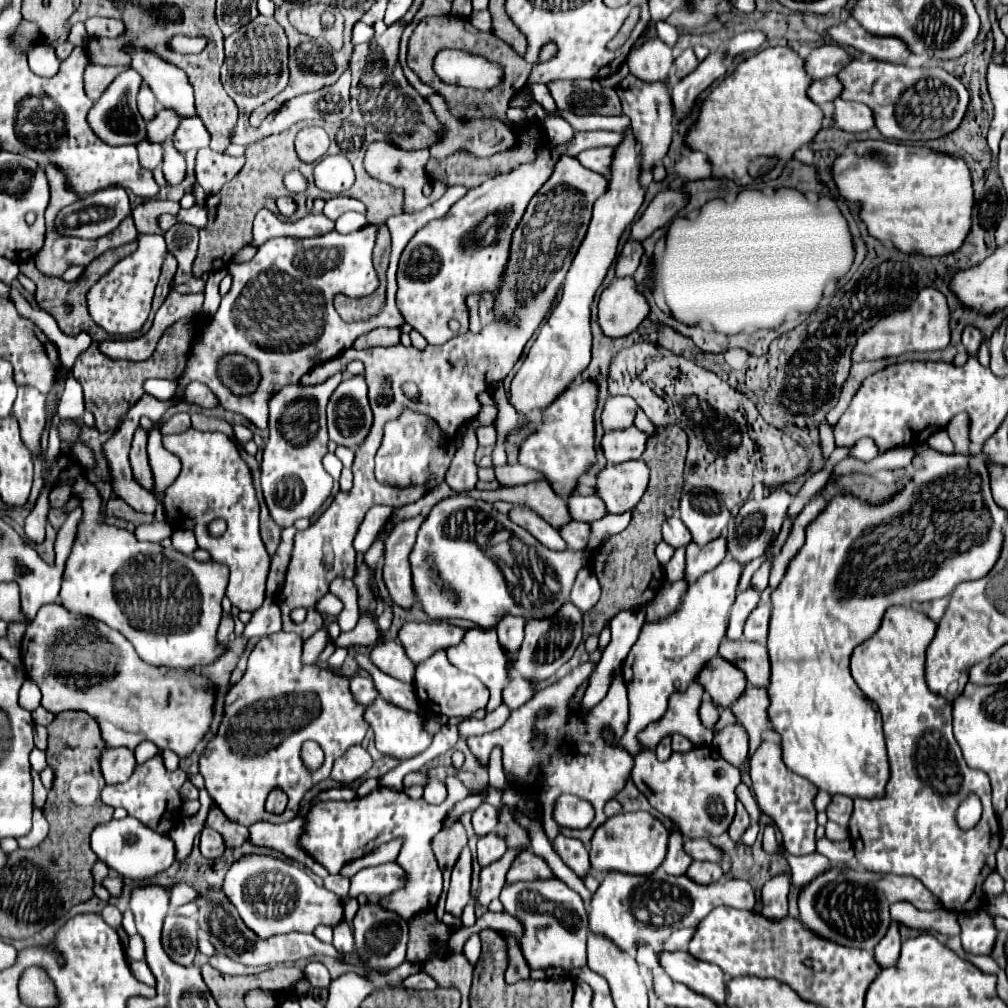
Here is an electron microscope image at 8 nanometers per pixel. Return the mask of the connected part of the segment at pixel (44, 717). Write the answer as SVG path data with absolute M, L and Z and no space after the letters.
M41 705L33 711L32 713L32 719L35 724L43 725L47 727L53 720L55 716L44 709Z

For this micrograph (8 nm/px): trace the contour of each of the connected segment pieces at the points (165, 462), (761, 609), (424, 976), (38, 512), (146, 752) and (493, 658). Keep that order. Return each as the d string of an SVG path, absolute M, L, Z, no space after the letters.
M154 427L150 431L148 459L150 459L150 467L154 473L154 483L156 483L156 491L158 491L158 495L156 495L158 504L154 517L157 521L166 521L166 512L162 503L163 491L178 477L180 459L162 447L160 427Z
M760 603L746 619L744 625L744 637L748 641L766 645L766 637L768 637L768 619L770 619L770 605Z
M420 971L420 973L416 973L416 975L410 975L410 977L402 983L402 987L406 987L406 989L426 989L426 991L434 991L434 989L436 989L436 983L434 983L434 979L432 979L428 973Z
M42 489L38 501L36 501L36 507L30 511L30 515L24 519L24 533L26 537L32 541L32 543L42 543L44 541L44 527L46 527L46 515L50 511L50 505L48 505L48 493L50 489Z
M144 741L144 743L140 743L140 745L136 747L136 751L134 751L138 763L148 761L148 759L150 759L152 755L156 755L156 753L158 753L158 747L156 747L152 741Z
M470 627L464 633L464 637L462 637L462 641L458 645L452 645L452 647L446 649L446 655L448 655L448 661L456 669L476 675L490 689L490 701L486 705L486 713L494 711L502 703L500 693L506 687L506 683L508 683L508 677L506 677L506 665L508 665L508 661L506 661L504 649L500 647L500 643L496 639L496 629L486 629L484 631L482 627Z

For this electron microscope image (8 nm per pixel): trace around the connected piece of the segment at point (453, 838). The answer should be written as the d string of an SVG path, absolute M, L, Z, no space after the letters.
M454 823L448 831L440 831L432 839L432 851L436 855L436 861L443 873L443 890L438 903L434 907L436 917L441 920L445 914L445 902L450 886L452 867L456 865L456 859L460 857L460 851L466 847L466 831L462 823Z

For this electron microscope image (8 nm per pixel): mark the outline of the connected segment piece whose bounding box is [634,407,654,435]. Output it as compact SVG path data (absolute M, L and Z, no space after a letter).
M638 407L638 411L636 411L636 419L634 419L634 425L636 425L640 431L644 431L646 435L648 435L648 433L650 433L650 435L654 433L652 421L650 421L650 419L644 415L644 411L642 411L640 407Z

